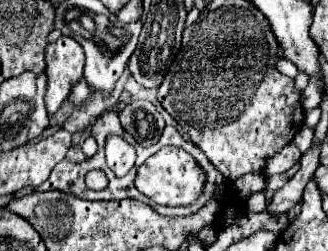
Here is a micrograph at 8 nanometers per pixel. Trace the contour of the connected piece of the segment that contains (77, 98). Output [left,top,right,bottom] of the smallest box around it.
[68,79,94,105]

